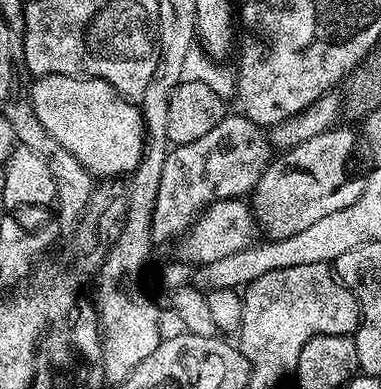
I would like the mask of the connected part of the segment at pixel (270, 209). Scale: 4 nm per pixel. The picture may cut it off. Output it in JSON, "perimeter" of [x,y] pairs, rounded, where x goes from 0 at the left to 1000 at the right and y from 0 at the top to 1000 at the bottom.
{"perimeter":[[[892,319],[717,404],[656,501],[680,589],[714,617],[772,607],[772,596],[793,596],[832,566],[929,524],[958,473],[953,455],[913,450],[913,404],[932,391],[934,365],[940,375],[937,337],[932,344]]]}

